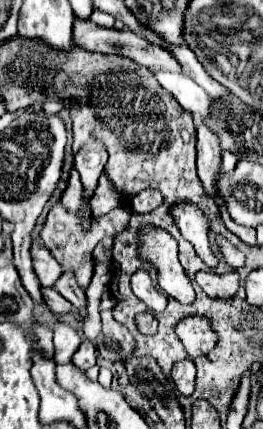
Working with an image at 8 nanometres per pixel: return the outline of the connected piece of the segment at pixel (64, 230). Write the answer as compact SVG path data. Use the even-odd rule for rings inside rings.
M55 203L51 207L47 219L45 219L43 229L41 229L41 241L43 241L45 247L49 247L49 251L61 263L61 267L63 269L73 269L73 273L77 277L77 283L81 287L87 287L89 281L91 281L91 277L93 277L93 259L91 259L93 247L105 235L115 235L117 231L125 229L127 223L129 223L129 215L131 215L131 209L129 207L117 207L117 209L109 211L107 215L91 217L91 227L89 229L83 229L81 215L79 213L73 213L69 209L65 209L61 203Z

